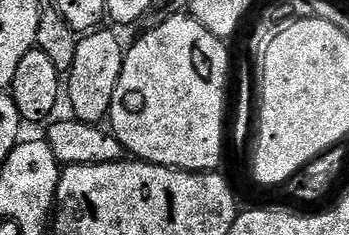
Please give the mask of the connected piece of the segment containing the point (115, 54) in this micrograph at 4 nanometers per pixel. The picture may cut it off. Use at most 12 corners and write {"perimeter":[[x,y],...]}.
{"perimeter":[[95,29],[77,40],[64,83],[73,118],[101,124],[124,43]]}

